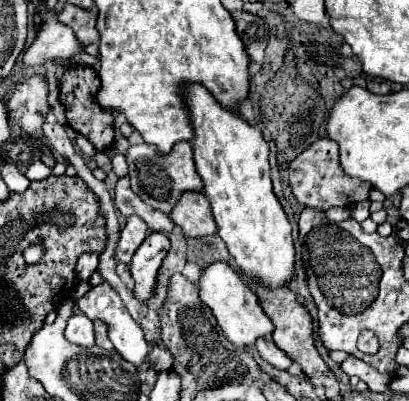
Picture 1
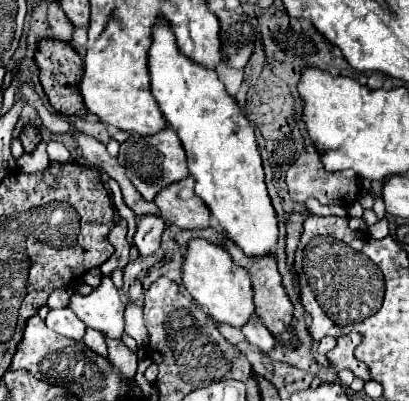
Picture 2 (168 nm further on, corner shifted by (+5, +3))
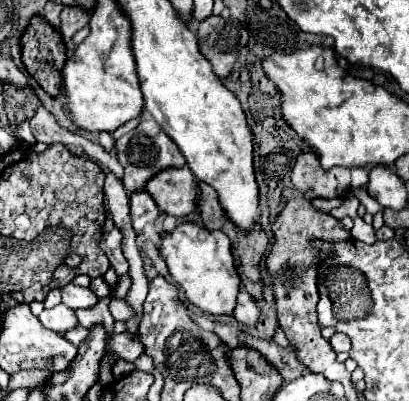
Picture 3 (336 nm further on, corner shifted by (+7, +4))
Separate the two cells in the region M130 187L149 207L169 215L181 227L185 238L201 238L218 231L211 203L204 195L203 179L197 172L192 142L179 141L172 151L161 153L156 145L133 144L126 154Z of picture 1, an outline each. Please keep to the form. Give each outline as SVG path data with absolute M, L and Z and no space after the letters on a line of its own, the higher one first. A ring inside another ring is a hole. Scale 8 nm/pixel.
M179 141L172 151L161 153L156 145L142 142L133 144L126 154L130 187L149 207L169 215L175 205L188 192L204 192L203 179L197 172L192 142Z
M188 192L182 195L169 217L175 225L181 227L185 238L207 237L218 231L211 203L204 192Z

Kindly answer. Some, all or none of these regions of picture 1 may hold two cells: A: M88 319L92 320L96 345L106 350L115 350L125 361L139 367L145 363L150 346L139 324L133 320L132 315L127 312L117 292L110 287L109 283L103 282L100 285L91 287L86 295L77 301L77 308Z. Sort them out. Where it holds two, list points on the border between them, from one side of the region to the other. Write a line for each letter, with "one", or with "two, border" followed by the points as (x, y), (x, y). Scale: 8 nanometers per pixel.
A: two, border (92, 320), (100, 319), (106, 325), (107, 336), (114, 349)

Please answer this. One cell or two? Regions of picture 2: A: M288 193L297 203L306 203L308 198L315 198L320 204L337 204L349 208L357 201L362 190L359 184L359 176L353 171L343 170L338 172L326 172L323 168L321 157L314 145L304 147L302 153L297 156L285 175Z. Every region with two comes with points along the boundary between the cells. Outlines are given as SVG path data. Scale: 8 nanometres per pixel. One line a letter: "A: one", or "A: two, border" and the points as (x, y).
A: one

